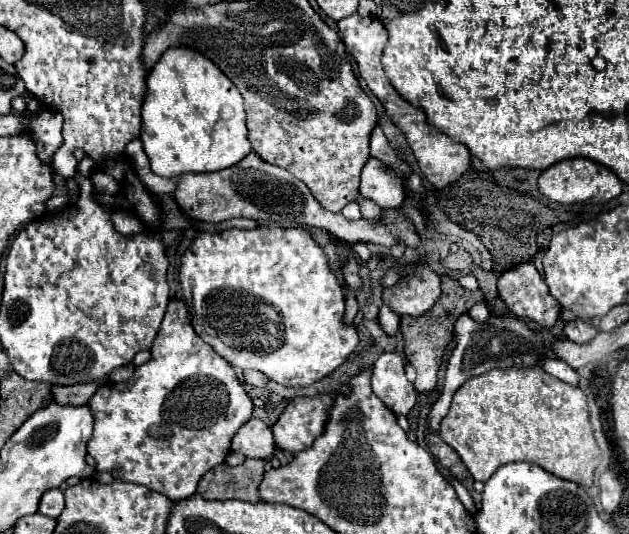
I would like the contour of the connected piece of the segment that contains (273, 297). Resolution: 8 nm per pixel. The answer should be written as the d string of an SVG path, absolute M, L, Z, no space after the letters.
M258 226L254 230L226 230L220 234L210 234L210 232L202 232L196 242L194 248L188 250L182 256L182 266L180 266L180 284L182 284L182 292L184 292L184 300L194 316L192 326L200 336L210 336L214 338L216 344L212 344L212 340L204 340L210 342L210 346L226 360L230 362L234 368L242 368L242 370L258 370L262 374L266 374L270 380L284 384L284 386L310 386L322 378L326 378L330 372L334 372L338 366L342 366L348 356L352 352L356 352L358 346L358 332L354 324L344 324L344 294L342 288L336 280L336 276L330 272L328 266L328 256L324 254L324 250L318 246L318 242L312 238L312 234L304 228L274 228L274 226Z

